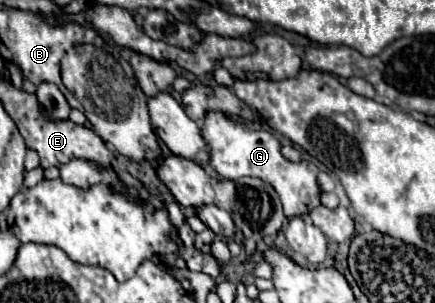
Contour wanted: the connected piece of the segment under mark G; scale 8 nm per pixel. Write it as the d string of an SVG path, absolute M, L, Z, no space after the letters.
M208 113L202 127L202 135L212 147L210 165L218 171L218 175L230 181L240 177L258 177L264 183L272 185L282 201L284 215L288 219L298 215L302 217L320 205L320 187L316 183L318 167L310 161L290 163L288 159L284 159L280 153L280 141L270 131L266 129L254 131L240 121L224 117L222 113Z

